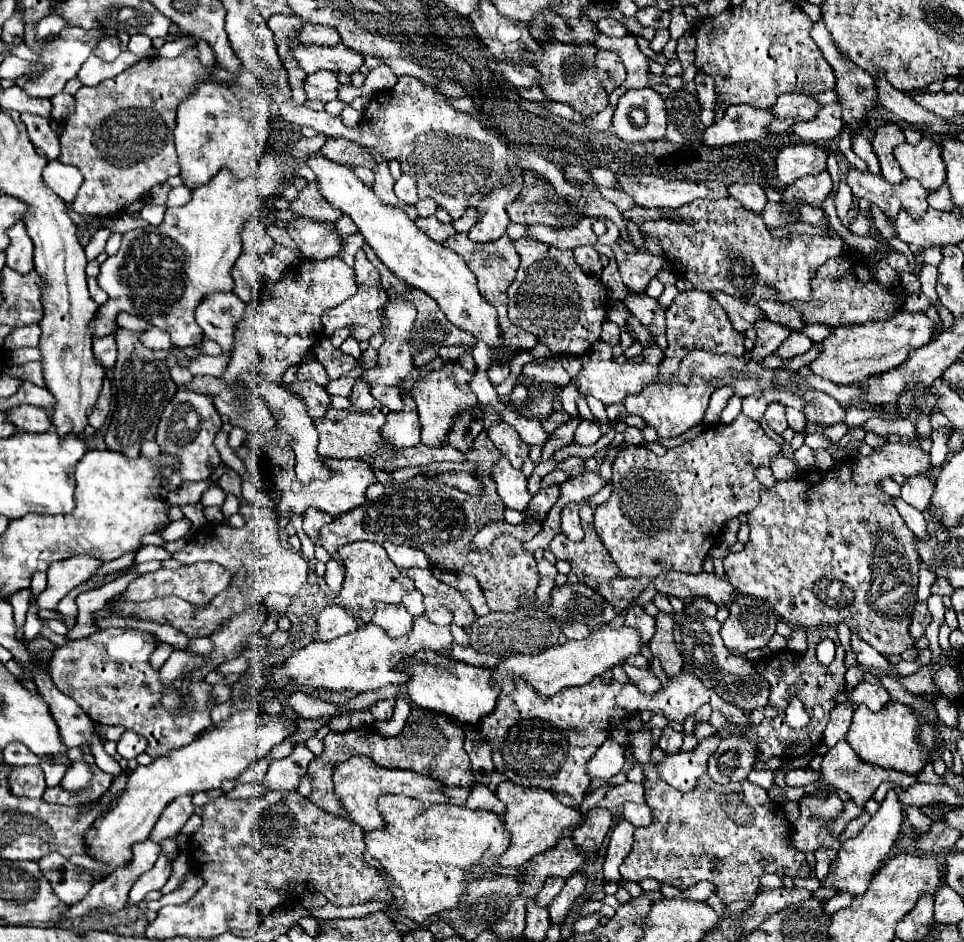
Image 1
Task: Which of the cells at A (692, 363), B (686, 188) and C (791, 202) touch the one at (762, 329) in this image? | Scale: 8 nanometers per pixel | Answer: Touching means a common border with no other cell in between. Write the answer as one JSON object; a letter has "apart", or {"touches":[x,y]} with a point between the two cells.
{"A":{"touches":[752,359]},"B":"apart","C":"apart"}

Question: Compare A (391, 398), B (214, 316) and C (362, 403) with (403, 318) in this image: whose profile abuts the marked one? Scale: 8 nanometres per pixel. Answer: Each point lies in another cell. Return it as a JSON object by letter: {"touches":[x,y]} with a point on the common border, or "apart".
{"A":{"touches":[383,384]},"B":"apart","C":{"touches":[365,383]}}

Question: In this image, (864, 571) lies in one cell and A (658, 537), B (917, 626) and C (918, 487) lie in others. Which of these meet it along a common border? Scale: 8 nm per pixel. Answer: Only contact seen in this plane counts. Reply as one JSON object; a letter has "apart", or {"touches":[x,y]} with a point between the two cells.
{"A":{"touches":[758,501]},"B":{"touches":[910,623]},"C":{"touches":[914,474]}}

